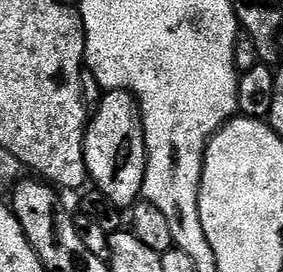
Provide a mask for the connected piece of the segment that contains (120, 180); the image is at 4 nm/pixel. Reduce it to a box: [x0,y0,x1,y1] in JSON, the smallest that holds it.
[84,91,148,208]

